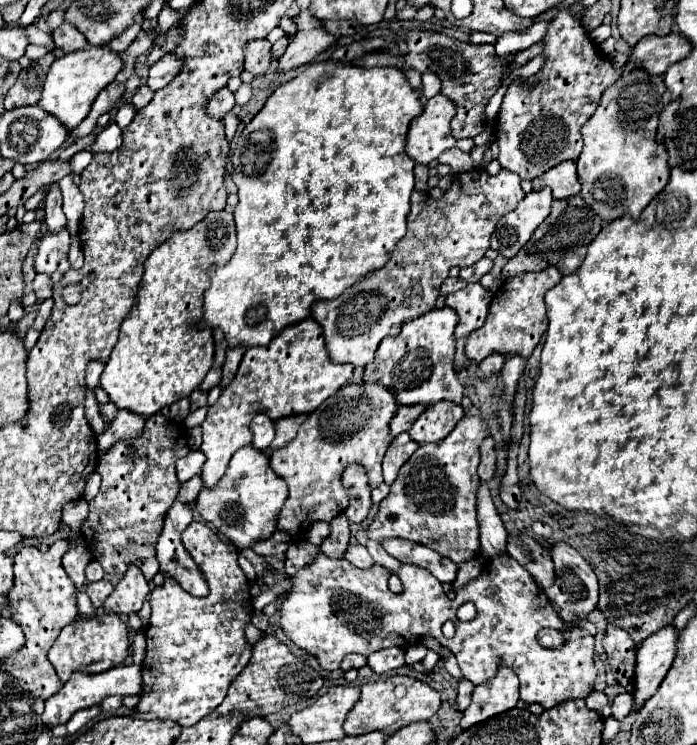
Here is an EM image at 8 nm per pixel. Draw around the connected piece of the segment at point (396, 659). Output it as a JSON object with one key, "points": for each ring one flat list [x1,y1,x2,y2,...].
{"points":[[390,648,390,650,378,650,378,654,370,654,366,662,374,674,386,674,390,670,396,670,404,666,404,650]]}

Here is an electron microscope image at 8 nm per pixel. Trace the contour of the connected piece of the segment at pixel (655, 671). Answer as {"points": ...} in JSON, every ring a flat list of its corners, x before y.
{"points":[[666,626,658,634,646,638,646,642,638,648,636,670,634,670,634,710,640,710,642,704,654,696,666,672,672,666,674,650,676,650,678,632,674,626]]}

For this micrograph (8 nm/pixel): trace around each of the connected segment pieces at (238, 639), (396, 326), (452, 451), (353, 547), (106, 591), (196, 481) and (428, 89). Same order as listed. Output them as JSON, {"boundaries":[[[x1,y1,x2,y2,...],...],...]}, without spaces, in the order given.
{"boundaries":[[[192,522,182,532,182,544,188,550,188,554,196,560,198,568,204,572,210,594,206,598,194,598,188,594,182,586,178,586,176,580,164,578,164,584,154,588,150,594,150,606,152,606,152,618,150,626,146,628,146,658,142,664,142,694,140,704,136,706,136,712,150,712,164,720,174,720,180,726,194,726,198,720,208,716,226,696,226,690,230,682,242,672,242,668,252,658,252,644,248,644,244,636,244,628,250,622,254,608,252,598,248,594,250,582,240,570,238,564,238,548,220,540,220,536,208,528,204,522]],[[484,168,458,174,442,200,414,190,408,232,398,240,388,264,350,286,338,300,314,302,310,310,310,316,324,330,330,360,334,364,354,364,356,368,370,364,382,338,398,336,408,320,436,306,440,286,452,266,466,268,484,258,498,220,512,212,522,198,518,174,502,170,498,176,490,176]],[[464,416,452,434,436,444,424,444,420,446,412,458,402,466,396,482,390,488,390,496,380,502,378,516,368,528,368,538,380,542,382,538,404,538,412,540,424,546,430,546,432,550,438,550,440,554,446,554,452,562,466,562,474,558,480,552,480,532,478,532,478,520,476,520,476,492,478,492,478,464,480,464,480,444,484,438,490,436,490,428,484,418,480,416]],[[350,544,348,550,346,550,346,554,344,554,344,558,350,564,354,564,356,568,370,568,374,564,372,556,368,554,366,546,362,546,362,544]],[[108,580,86,584,86,594,90,596,94,608,100,608,106,602,106,598,112,594,112,590,114,590,114,586]],[[198,474,198,476,194,476,190,482,184,482,184,484,182,484,182,488,180,488,180,492,178,492,178,500,182,500,182,502,194,502,194,500,198,498,198,494,200,494,202,488,204,488,202,476]],[[434,72,422,74,422,94,424,94,424,98,436,96,440,92,440,88,442,88,442,80]]]}

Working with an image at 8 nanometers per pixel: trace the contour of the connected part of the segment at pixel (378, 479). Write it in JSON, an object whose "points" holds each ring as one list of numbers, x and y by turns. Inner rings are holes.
{"points":[[350,384,338,390,334,396,330,396,318,410,310,412,306,422,302,424,302,430,298,430,298,436,286,446,270,454,272,470,280,478,286,480,288,490,290,490,290,496,284,502,284,508,280,510,276,530,286,532,292,538,292,542,304,542,306,532,314,522,332,522,332,518,342,514,348,508,348,492,342,486,342,474,354,462,366,468,370,488,380,486,382,484,382,458,390,442,394,440,394,436,390,434,390,420,398,408,400,404,394,392,382,384]]}

